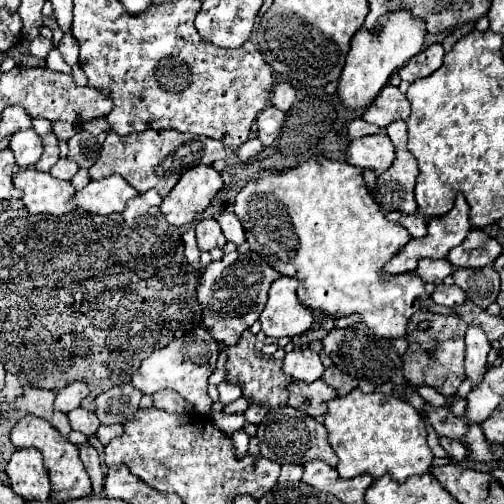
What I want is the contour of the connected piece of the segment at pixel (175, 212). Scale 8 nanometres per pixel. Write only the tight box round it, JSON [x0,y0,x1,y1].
[160,165,224,225]

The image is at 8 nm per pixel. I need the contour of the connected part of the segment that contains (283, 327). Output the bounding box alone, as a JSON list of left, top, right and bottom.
[260,277,312,339]

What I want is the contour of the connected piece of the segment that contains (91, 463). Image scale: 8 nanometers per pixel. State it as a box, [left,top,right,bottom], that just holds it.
[80,445,104,495]

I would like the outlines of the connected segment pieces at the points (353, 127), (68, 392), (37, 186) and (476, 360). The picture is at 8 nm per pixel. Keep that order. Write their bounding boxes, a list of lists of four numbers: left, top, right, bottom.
[[348,119,382,139],[54,383,88,413],[12,169,76,215],[466,327,490,387]]

